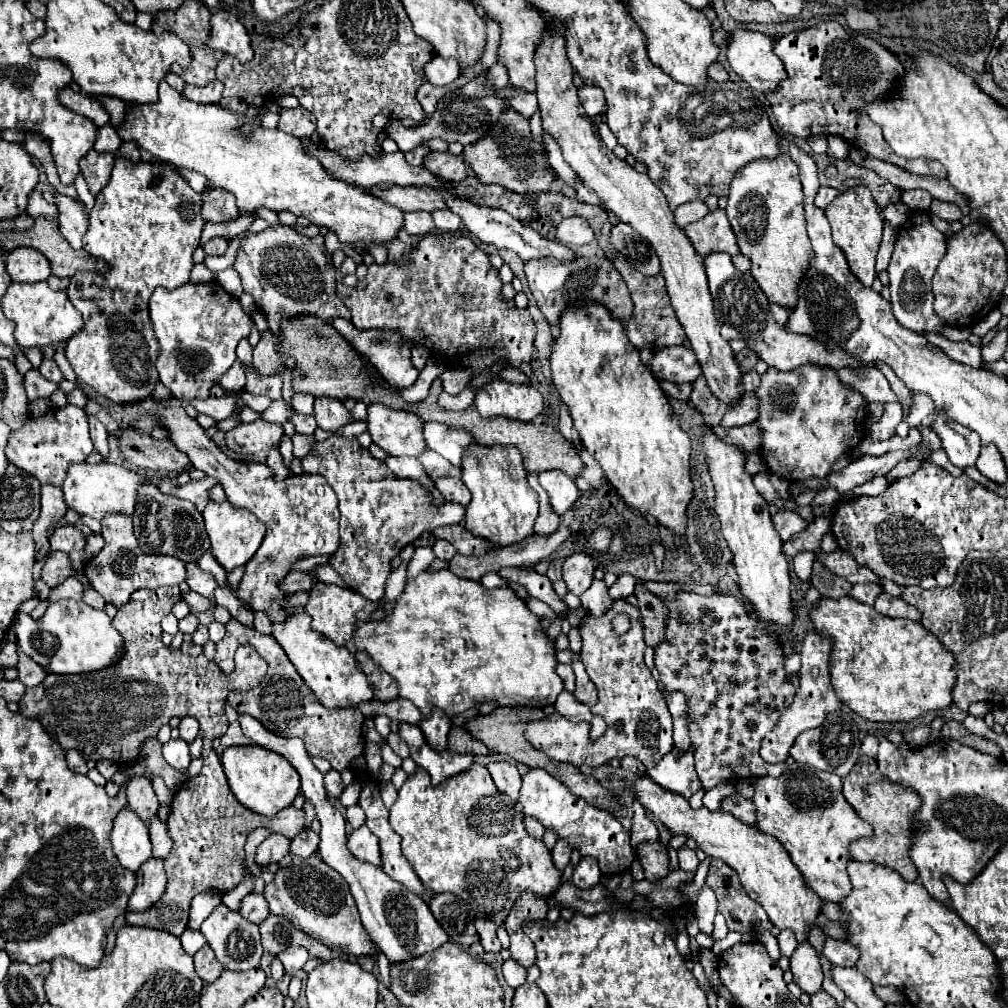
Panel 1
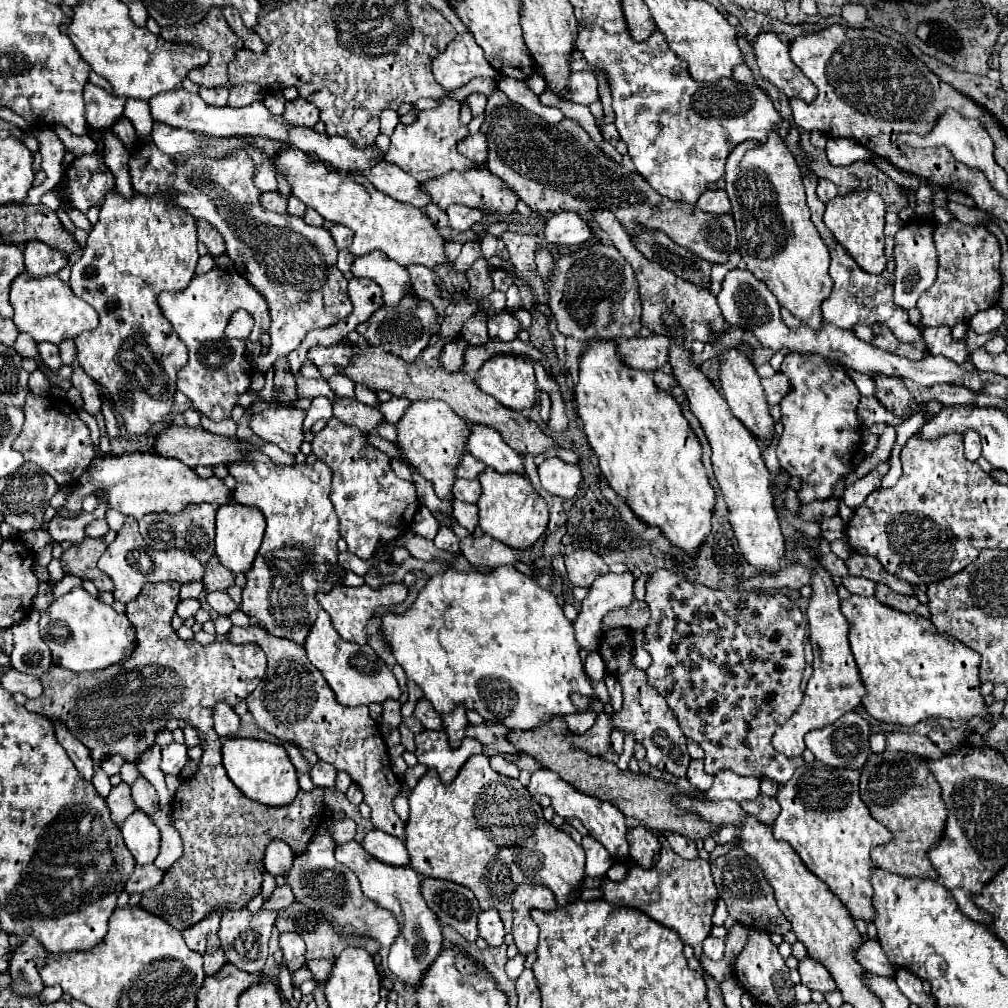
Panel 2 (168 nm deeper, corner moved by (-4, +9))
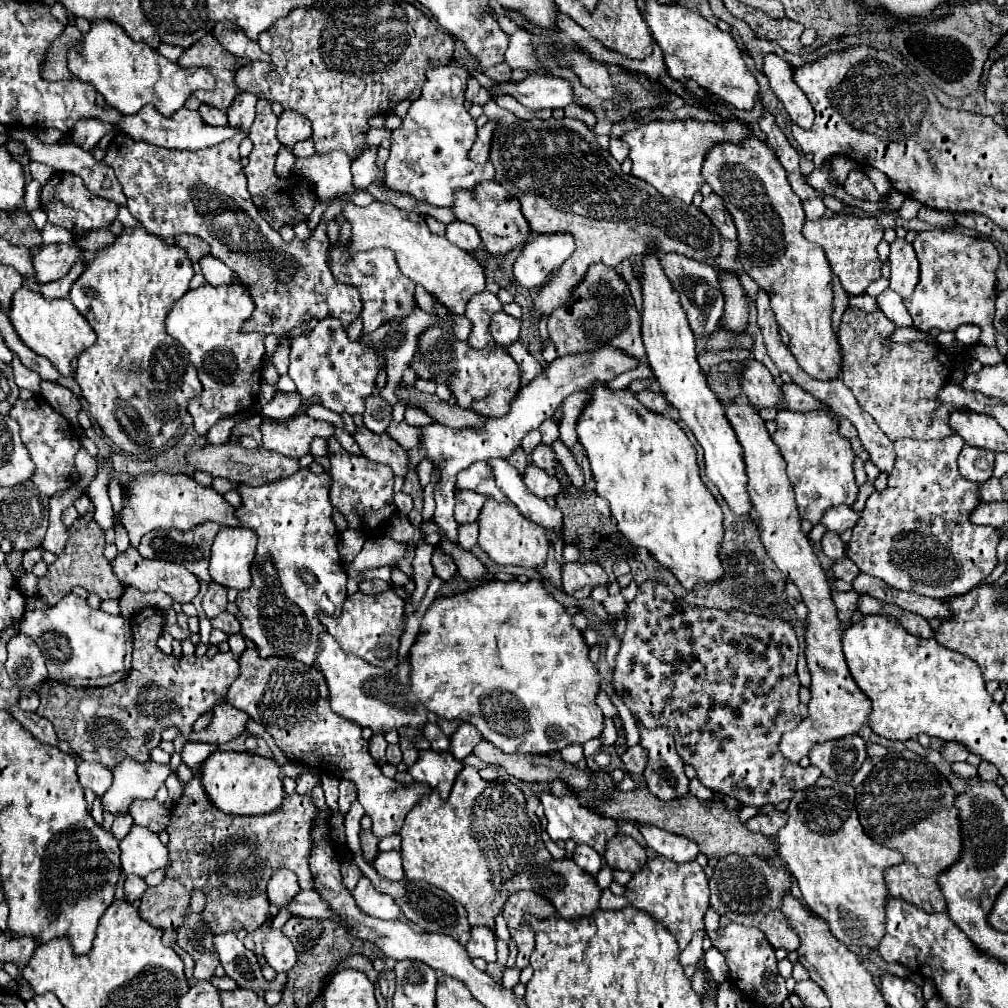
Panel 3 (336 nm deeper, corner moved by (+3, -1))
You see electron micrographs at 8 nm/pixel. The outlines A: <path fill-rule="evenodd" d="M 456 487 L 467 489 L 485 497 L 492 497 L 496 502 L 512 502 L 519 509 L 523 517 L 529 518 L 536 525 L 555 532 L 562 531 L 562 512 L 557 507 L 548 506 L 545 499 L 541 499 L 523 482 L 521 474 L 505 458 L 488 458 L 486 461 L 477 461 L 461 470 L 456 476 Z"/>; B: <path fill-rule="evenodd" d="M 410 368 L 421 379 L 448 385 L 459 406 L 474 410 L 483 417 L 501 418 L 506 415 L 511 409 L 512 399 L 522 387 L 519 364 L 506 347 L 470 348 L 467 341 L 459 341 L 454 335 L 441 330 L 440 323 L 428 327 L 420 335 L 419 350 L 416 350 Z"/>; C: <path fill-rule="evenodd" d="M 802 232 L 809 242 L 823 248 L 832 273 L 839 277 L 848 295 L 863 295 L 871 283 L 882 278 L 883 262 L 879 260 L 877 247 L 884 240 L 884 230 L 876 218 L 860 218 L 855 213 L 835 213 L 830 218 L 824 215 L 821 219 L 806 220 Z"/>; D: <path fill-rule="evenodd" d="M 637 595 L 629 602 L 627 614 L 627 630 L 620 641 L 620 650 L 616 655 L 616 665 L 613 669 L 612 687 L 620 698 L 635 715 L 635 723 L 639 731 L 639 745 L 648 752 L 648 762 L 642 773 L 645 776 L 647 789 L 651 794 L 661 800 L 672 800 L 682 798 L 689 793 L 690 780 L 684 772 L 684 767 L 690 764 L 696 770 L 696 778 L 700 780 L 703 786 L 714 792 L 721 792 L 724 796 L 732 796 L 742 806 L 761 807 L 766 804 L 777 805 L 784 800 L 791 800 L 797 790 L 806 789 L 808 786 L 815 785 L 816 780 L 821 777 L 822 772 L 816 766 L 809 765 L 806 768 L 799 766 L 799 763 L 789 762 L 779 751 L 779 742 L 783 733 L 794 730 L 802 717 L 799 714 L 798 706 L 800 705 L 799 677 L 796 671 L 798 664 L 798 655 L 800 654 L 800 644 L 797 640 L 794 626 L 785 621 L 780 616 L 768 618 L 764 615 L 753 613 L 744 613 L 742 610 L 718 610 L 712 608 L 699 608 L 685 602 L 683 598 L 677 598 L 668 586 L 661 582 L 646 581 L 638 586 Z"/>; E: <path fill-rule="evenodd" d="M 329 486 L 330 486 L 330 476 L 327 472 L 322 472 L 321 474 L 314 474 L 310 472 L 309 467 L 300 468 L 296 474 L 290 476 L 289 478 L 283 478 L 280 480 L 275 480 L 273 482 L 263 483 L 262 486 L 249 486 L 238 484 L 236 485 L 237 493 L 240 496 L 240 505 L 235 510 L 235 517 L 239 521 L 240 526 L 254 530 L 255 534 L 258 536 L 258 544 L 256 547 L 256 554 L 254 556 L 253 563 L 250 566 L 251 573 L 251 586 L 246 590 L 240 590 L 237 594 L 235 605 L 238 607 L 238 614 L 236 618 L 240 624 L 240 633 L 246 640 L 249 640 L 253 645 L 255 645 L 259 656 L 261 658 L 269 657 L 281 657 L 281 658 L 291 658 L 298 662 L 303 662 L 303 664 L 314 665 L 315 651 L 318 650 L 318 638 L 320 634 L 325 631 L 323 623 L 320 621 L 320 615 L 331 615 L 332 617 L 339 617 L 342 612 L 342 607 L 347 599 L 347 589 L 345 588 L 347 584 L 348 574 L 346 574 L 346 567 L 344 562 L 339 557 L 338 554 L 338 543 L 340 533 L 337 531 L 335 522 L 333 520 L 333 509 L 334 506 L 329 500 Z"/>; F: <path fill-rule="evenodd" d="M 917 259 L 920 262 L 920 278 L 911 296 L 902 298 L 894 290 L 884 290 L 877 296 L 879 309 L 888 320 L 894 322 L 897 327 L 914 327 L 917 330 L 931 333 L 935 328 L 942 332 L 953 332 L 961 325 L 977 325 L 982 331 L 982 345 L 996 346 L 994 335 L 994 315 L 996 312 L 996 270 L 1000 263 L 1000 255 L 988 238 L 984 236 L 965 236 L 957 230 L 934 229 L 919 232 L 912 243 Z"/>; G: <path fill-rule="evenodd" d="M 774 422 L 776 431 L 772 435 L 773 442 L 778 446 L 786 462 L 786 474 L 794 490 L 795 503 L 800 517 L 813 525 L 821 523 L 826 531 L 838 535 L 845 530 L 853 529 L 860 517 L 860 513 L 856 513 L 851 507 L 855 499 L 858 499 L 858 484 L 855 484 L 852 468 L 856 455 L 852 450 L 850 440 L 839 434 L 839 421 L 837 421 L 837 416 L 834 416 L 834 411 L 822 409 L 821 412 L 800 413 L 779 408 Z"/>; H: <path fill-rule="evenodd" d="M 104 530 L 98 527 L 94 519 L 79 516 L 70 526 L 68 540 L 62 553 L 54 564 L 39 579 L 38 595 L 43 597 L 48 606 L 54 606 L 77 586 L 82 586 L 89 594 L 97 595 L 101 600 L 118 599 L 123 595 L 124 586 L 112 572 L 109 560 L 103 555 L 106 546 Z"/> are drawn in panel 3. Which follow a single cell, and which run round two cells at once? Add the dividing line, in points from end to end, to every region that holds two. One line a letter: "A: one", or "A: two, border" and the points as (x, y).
A: two, border (486, 461), (494, 477), (495, 485), (508, 500)
B: one
C: one
D: two, border (635, 716), (648, 728), (666, 728), (672, 735), (675, 749), (685, 765)
E: one
F: two, border (904, 298), (903, 305), (910, 315), (912, 326)
G: two, border (850, 506), (848, 504), (832, 505), (822, 514), (820, 522)
H: one

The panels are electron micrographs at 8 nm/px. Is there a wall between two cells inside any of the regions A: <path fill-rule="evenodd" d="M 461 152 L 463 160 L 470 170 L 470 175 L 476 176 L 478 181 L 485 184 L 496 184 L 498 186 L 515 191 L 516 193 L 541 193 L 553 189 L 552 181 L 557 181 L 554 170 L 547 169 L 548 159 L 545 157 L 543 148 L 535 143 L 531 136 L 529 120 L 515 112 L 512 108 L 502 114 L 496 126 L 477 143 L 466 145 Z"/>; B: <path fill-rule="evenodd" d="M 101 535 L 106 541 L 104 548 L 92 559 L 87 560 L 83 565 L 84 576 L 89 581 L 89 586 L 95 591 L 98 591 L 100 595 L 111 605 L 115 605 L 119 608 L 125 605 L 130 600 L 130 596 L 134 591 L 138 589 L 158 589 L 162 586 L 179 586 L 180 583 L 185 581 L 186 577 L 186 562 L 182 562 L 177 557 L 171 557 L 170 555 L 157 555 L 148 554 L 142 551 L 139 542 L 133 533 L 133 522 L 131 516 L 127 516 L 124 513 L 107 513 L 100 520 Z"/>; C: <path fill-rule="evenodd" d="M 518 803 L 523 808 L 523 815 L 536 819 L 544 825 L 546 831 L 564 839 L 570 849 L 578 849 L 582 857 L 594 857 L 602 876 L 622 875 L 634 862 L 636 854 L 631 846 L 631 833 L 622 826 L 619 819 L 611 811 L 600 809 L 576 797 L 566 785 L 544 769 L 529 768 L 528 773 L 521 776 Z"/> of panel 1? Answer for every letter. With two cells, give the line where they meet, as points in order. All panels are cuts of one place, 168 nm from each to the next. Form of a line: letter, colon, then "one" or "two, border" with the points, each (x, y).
A: one
B: one
C: one

